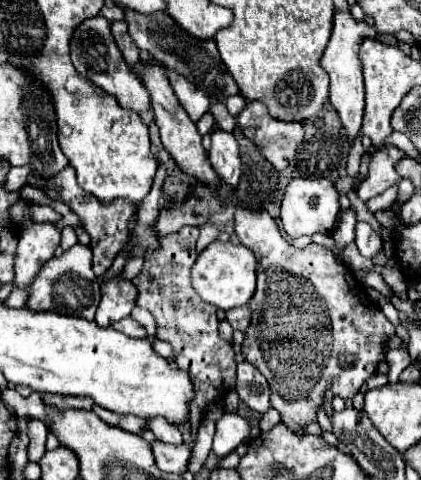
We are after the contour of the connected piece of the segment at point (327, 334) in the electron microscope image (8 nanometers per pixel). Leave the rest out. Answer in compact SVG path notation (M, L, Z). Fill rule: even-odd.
M238 207L236 209L236 215L234 215L234 233L238 237L238 241L242 245L246 245L254 255L256 255L256 277L258 277L258 285L256 285L256 293L252 295L250 299L250 309L252 309L252 323L250 327L246 329L246 337L244 337L244 343L242 343L242 355L246 361L250 361L254 367L258 367L258 371L268 379L270 383L270 389L272 389L272 407L276 411L280 411L282 415L282 421L286 423L286 427L292 427L294 433L302 433L300 429L312 421L316 421L316 409L318 405L322 405L322 399L324 399L324 393L328 389L334 391L334 395L340 395L342 399L352 399L356 395L356 391L362 387L362 383L378 369L378 361L380 361L380 355L384 353L384 343L396 335L394 331L394 325L386 319L386 315L382 311L378 311L378 305L374 305L370 299L364 299L364 289L360 283L356 283L356 277L352 275L352 271L340 263L330 249L322 247L322 245L316 245L316 243L310 243L308 247L304 247L302 251L292 247L288 241L284 241L284 237L280 235L280 229L276 225L276 221L270 217L268 211L264 209L246 209L246 207Z

